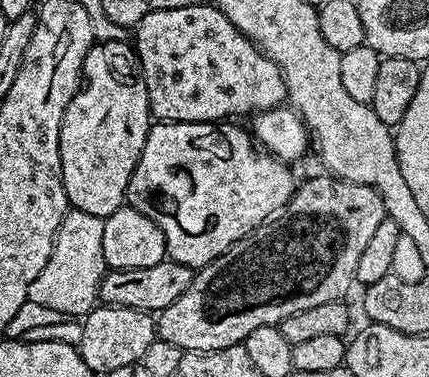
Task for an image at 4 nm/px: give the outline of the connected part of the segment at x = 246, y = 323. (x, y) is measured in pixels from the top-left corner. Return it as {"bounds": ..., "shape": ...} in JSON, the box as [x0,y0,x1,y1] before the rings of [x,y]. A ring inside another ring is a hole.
{"bounds":[155,177,386,352],"shape":[[[323,177],[301,181],[288,201],[286,212],[238,240],[210,264],[199,267],[193,273],[190,288],[186,288],[170,308],[159,311],[155,319],[159,341],[174,344],[185,352],[221,350],[243,344],[254,328],[279,326],[286,316],[294,316],[294,312],[341,301],[344,293],[354,286],[358,260],[386,215],[374,188],[341,178]]]}

